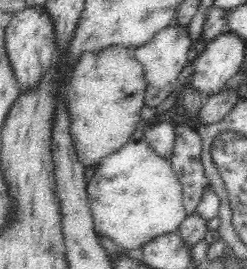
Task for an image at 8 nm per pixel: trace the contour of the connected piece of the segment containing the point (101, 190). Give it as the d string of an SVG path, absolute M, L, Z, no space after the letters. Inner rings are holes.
M140 122L127 143L93 167L87 200L99 236L113 240L117 249L143 248L159 235L177 232L188 217L183 206L180 179L169 158L157 155L146 140L147 123Z

